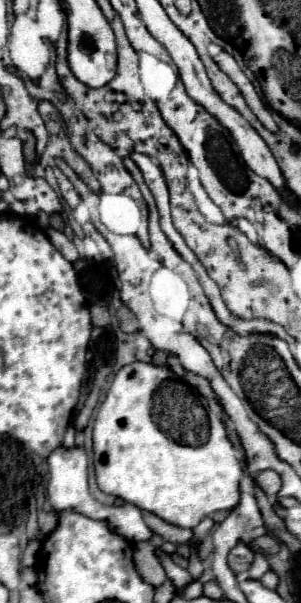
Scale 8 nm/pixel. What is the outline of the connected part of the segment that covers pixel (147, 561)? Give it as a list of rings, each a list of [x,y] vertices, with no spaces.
[[[156,535],[150,541],[138,543],[134,547],[134,563],[136,563],[136,569],[142,575],[142,579],[148,581],[148,583],[152,583],[154,587],[160,587],[164,583],[164,579],[166,579],[166,573],[164,573],[160,561],[158,561],[158,557],[154,555],[154,547],[158,547],[162,543],[164,543],[164,539],[160,535]]]

